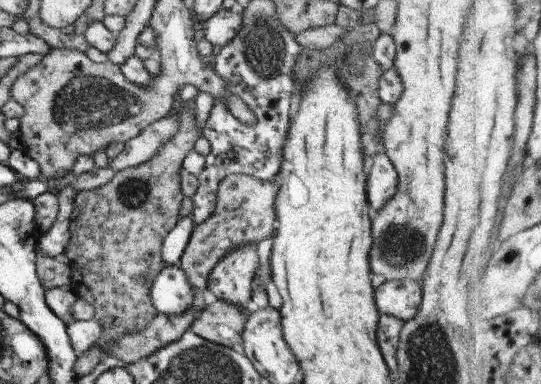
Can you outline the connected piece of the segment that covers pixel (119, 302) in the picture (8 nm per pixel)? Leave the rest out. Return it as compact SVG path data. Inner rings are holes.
M178 104L176 113L179 115L179 130L152 160L136 167L119 170L108 183L94 190L82 190L75 197L76 202L69 225L69 242L62 256L71 267L71 286L77 297L88 300L94 308L94 297L102 299L102 307L100 311L95 311L94 319L100 323L103 331L106 331L104 339L118 340L118 337L121 337L122 340L122 337L146 330L147 325L159 313L151 300L151 287L156 276L168 267L161 249L165 237L178 221L180 204L184 199L181 188L183 161L189 151L194 149L195 141L202 136L202 128L197 127L193 110ZM108 307L118 307L120 313L104 311Z

